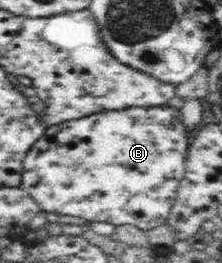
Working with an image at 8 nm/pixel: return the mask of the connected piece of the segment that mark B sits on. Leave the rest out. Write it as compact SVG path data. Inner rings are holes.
M169 106L107 110L65 121L49 126L27 152L19 187L45 212L74 215L91 223L129 224L143 230L153 229L165 224L172 210L180 181L186 173L186 151L192 136L183 124L180 110Z

